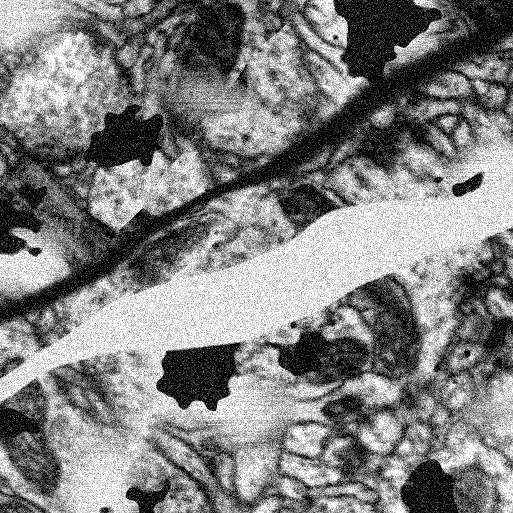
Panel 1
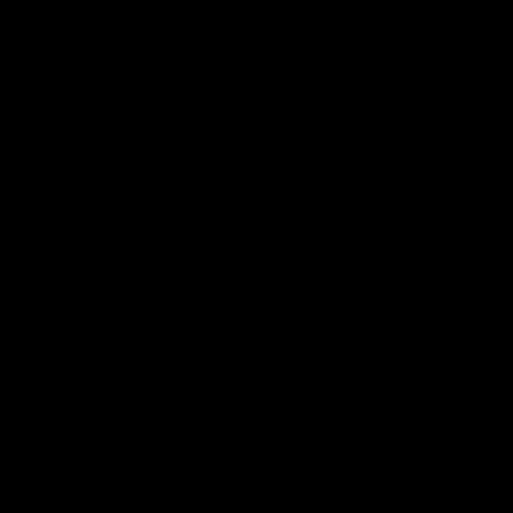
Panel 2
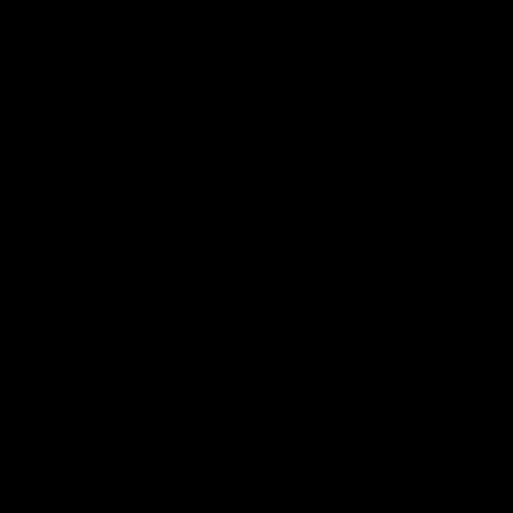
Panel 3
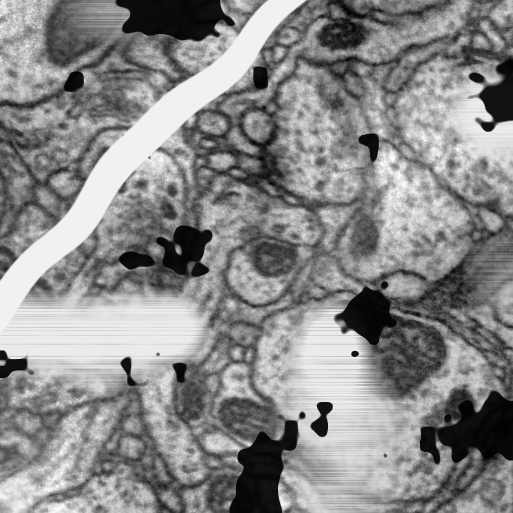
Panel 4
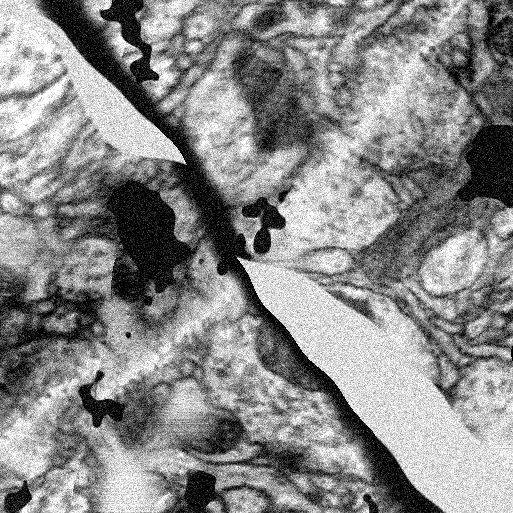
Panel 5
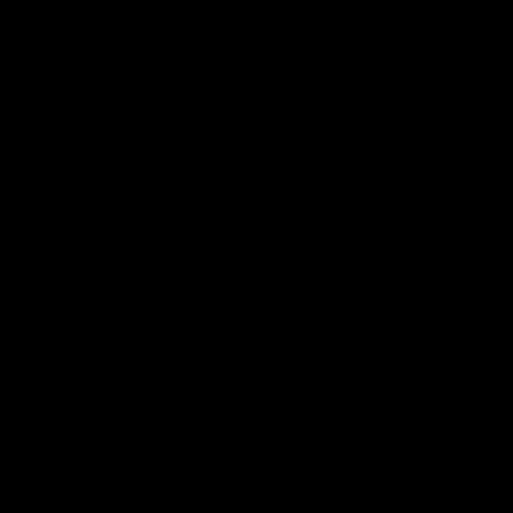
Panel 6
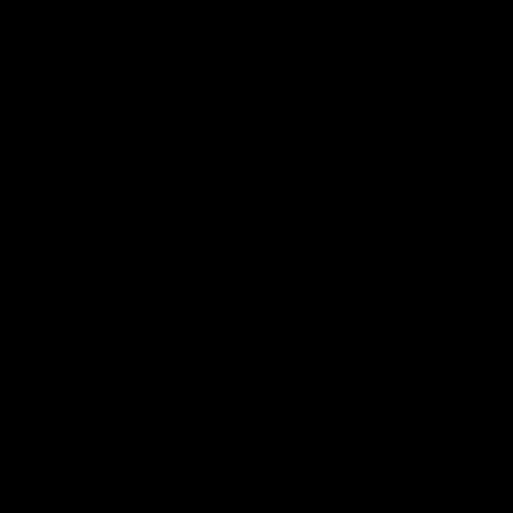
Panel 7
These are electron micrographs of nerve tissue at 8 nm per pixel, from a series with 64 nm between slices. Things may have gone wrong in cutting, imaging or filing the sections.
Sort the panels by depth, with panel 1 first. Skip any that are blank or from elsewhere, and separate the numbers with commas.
1, 5, 4

